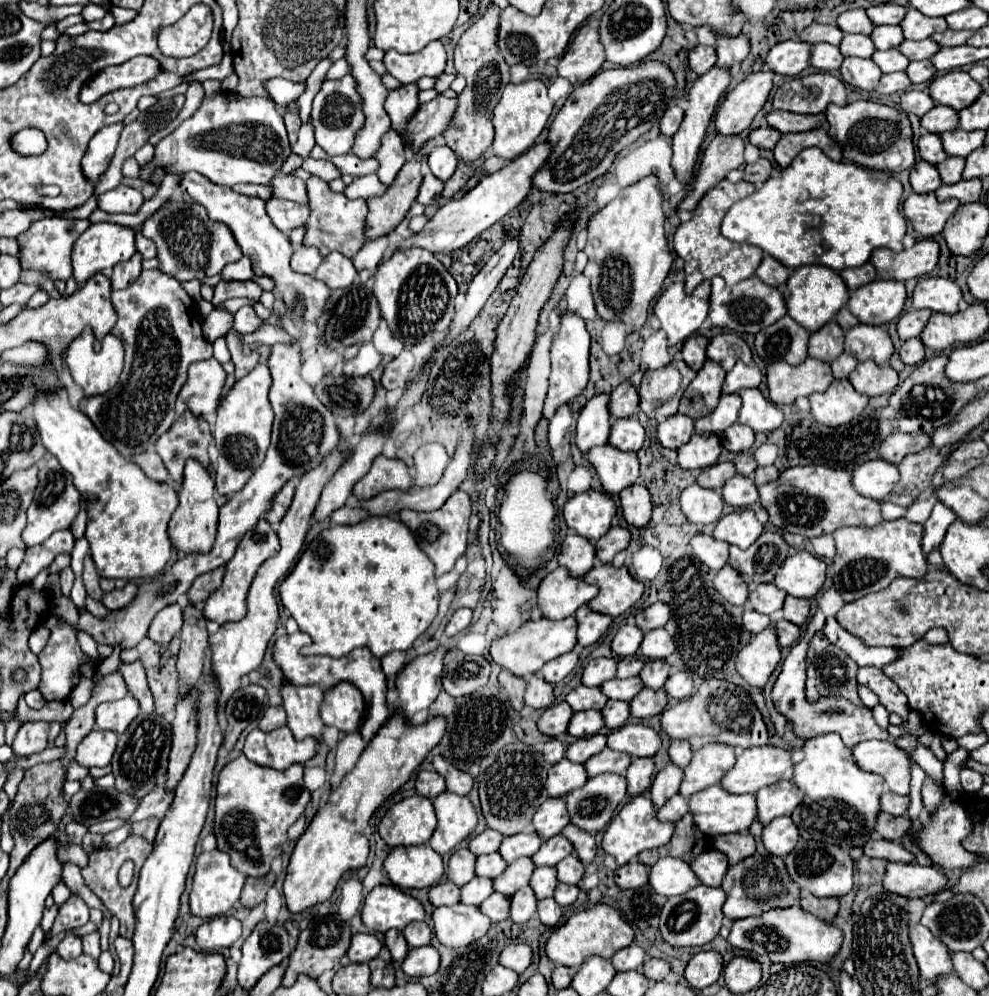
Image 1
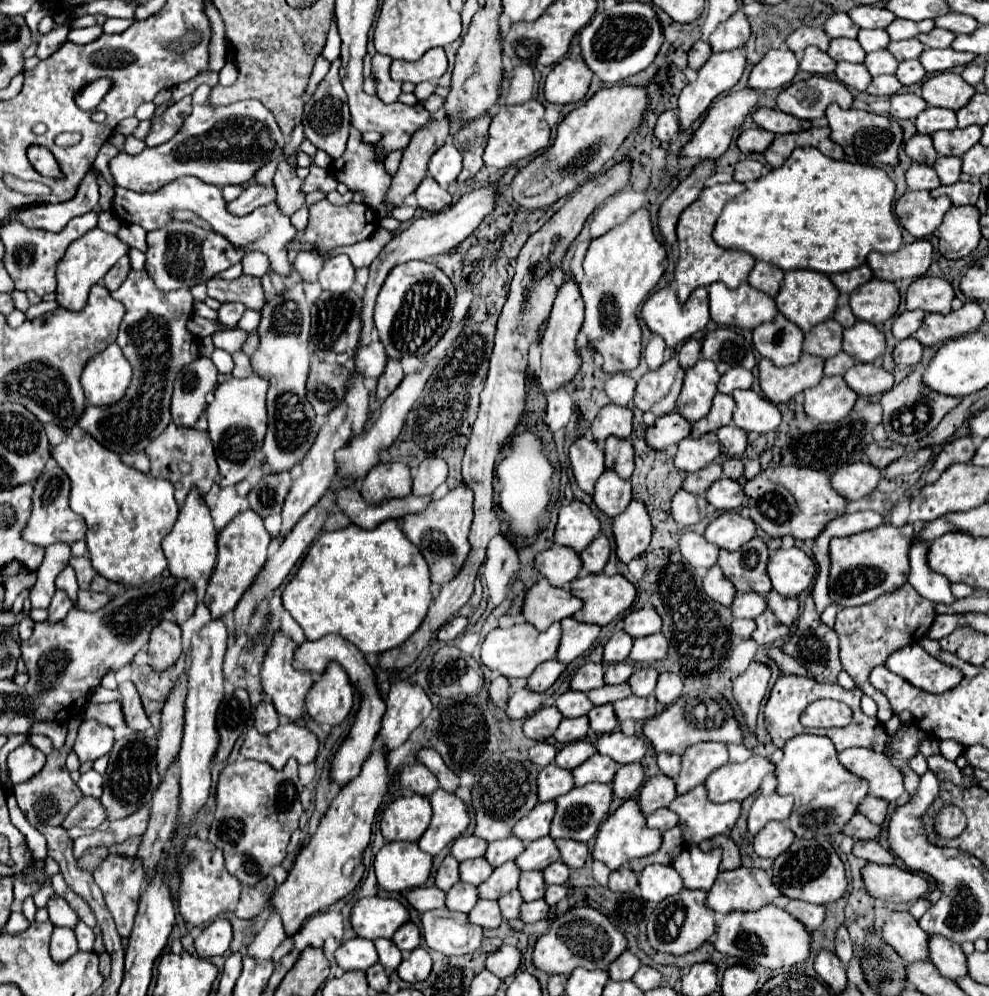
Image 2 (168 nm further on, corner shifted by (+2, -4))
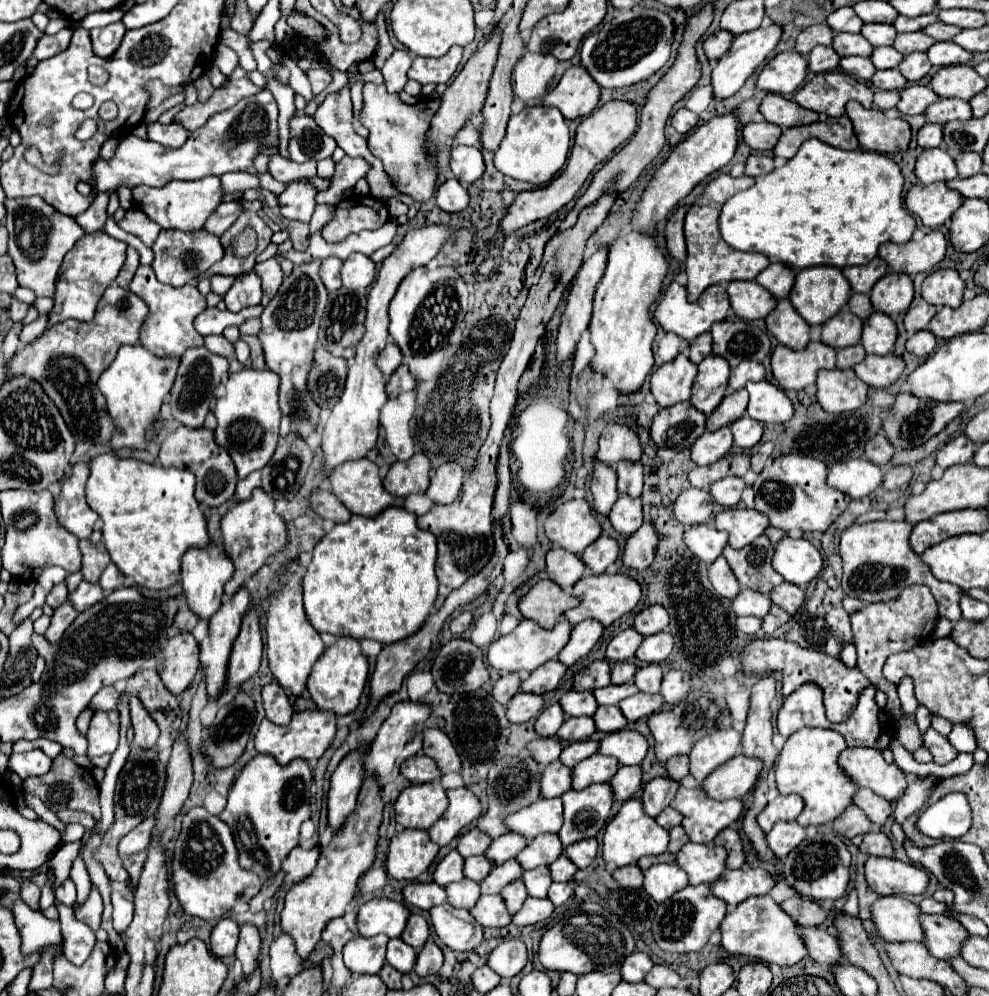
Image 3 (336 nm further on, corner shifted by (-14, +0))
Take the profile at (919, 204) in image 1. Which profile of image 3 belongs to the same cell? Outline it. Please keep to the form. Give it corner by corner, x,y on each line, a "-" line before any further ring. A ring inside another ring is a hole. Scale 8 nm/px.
944,181
932,185
914,185
906,193
906,209
920,217
928,227
944,225
952,213
962,205
960,193
946,187

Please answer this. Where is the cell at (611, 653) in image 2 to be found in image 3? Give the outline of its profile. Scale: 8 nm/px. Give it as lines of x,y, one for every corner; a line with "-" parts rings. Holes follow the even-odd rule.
626,629
622,633
618,633
606,647
606,659
610,663
616,663
616,661
630,661
636,653
636,649
640,647
642,643
642,635
636,631
636,629

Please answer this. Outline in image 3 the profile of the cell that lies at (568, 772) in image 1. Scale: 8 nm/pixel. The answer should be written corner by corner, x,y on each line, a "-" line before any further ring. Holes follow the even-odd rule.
554,761
546,765
542,777
540,777
540,795
542,797
560,797
562,793
570,791
572,783
572,769
562,765
560,761

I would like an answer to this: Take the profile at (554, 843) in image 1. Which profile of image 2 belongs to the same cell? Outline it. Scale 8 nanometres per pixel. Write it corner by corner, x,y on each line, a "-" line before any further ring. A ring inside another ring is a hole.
548,835
548,837
542,837
538,841
532,841
524,853
516,859
516,865
522,869
522,871
542,871
546,869
550,863
558,861
560,859
560,851
556,849
556,843
554,839

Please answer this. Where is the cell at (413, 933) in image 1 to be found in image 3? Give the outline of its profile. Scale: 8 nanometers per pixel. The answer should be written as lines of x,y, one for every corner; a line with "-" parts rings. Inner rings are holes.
410,915
408,923
406,923
406,929
400,937
408,945
412,945
416,951
420,951
422,945
426,943
426,939
428,939
428,933
430,933
430,929
428,929
426,919
422,915

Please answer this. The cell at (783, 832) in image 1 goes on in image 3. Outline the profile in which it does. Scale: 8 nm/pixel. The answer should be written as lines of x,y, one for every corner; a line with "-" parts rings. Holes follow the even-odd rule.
780,821
766,835
768,847
780,859
784,859
792,849
796,849
804,839
806,839
806,831
796,821

